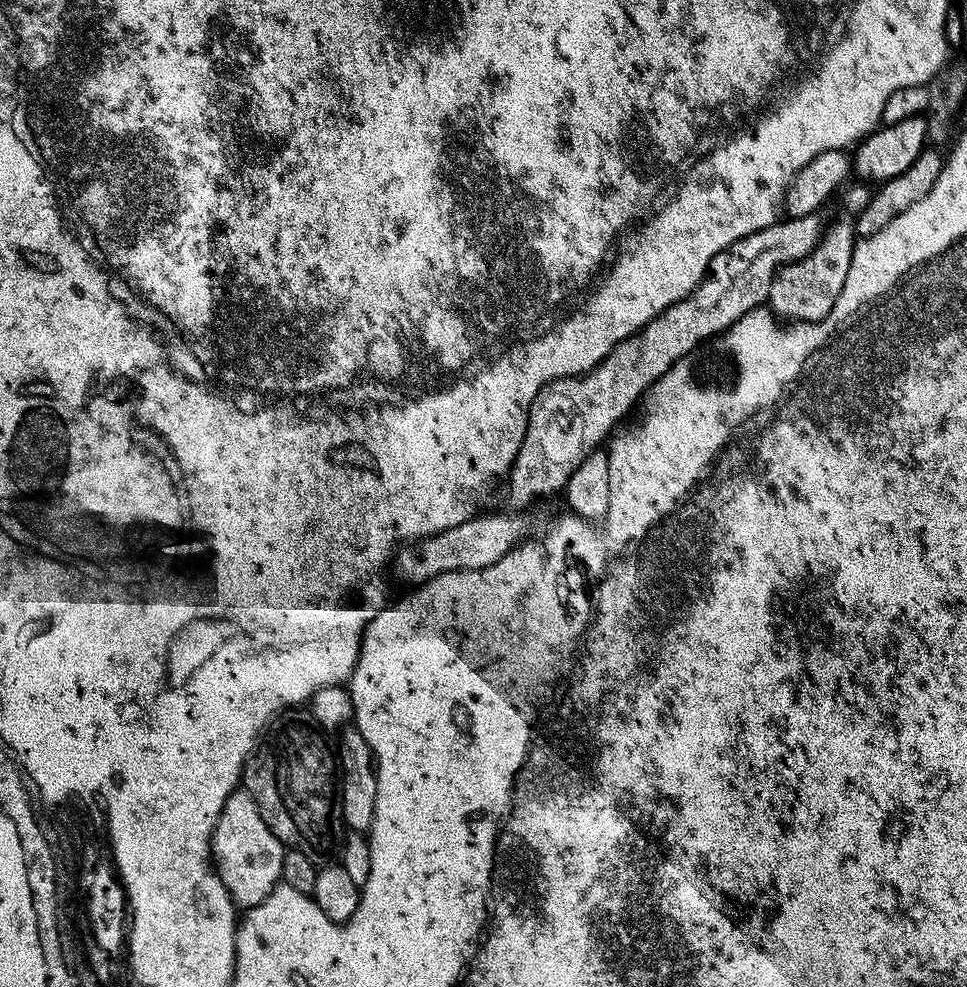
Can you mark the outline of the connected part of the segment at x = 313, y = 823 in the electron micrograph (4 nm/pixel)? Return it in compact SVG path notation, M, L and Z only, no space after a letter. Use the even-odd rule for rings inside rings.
M285 711L267 729L262 743L244 763L242 777L243 791L248 792L250 798L254 798L262 822L270 826L270 830L280 839L285 849L306 854L317 862L339 857L346 837L340 796L340 765L337 753L328 745L328 740L324 736L327 736L325 729L320 727L320 723L314 719L311 711Z

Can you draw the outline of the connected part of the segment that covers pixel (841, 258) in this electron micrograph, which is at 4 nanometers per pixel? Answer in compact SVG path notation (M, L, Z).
M851 219L829 223L820 241L816 243L816 249L809 256L783 265L776 273L766 301L767 307L784 322L812 324L816 320L826 318L834 302L838 302L842 286L846 286L846 274L850 274L850 262L857 239L856 226Z

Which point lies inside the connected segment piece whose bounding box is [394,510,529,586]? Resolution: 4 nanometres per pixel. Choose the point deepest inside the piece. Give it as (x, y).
(481, 541)

